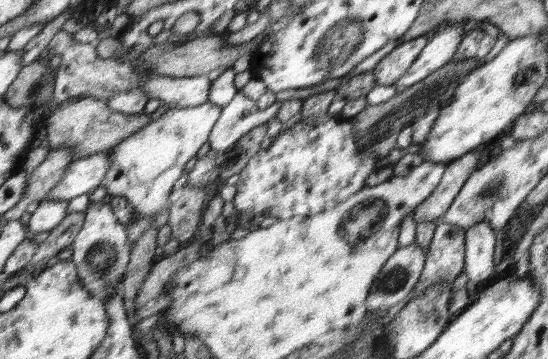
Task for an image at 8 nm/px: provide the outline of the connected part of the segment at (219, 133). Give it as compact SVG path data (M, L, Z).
M238 91L233 100L223 107L221 117L211 131L208 148L211 151L217 151L219 155L225 153L245 133L249 133L263 123L269 123L274 110L275 107L269 107L261 111L257 108L255 100L243 96L243 93Z

